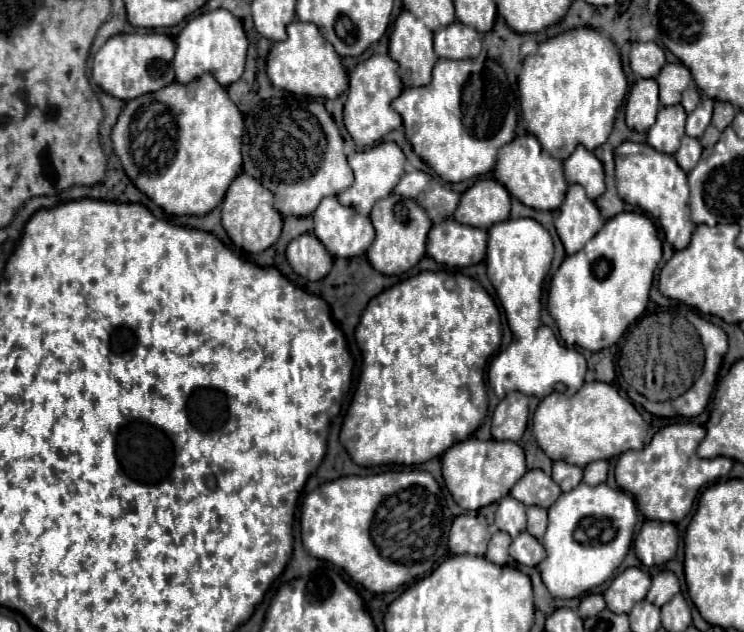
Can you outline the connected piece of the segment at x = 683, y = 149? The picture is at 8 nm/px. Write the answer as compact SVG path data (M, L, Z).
M683 136L683 142L679 146L679 150L675 152L675 160L679 162L679 166L689 172L691 166L695 166L695 162L699 162L701 158L701 152L703 152L703 146L697 138L691 138L691 136Z

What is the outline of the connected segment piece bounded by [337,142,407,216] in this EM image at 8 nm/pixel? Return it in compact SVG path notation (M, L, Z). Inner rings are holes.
M381 142L381 144L377 144L377 146L369 148L369 150L349 154L347 160L349 160L349 166L355 172L355 182L347 190L343 190L341 194L337 194L337 198L339 198L339 202L343 206L353 206L359 214L369 216L373 204L379 198L385 198L385 196L389 196L395 190L399 178L405 172L407 158L405 158L403 150L395 142Z

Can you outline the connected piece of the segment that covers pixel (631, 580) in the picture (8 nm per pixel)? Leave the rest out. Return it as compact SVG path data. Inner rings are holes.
M625 568L623 572L619 572L613 578L613 582L603 592L603 596L605 596L607 608L611 612L627 614L635 602L639 602L647 596L649 588L651 588L649 572L645 572L641 568Z

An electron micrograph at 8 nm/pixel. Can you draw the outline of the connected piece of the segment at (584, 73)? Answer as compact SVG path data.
M587 26L541 42L537 52L523 60L519 72L519 100L527 130L561 162L571 156L577 144L595 150L607 142L625 94L627 78L617 46Z

